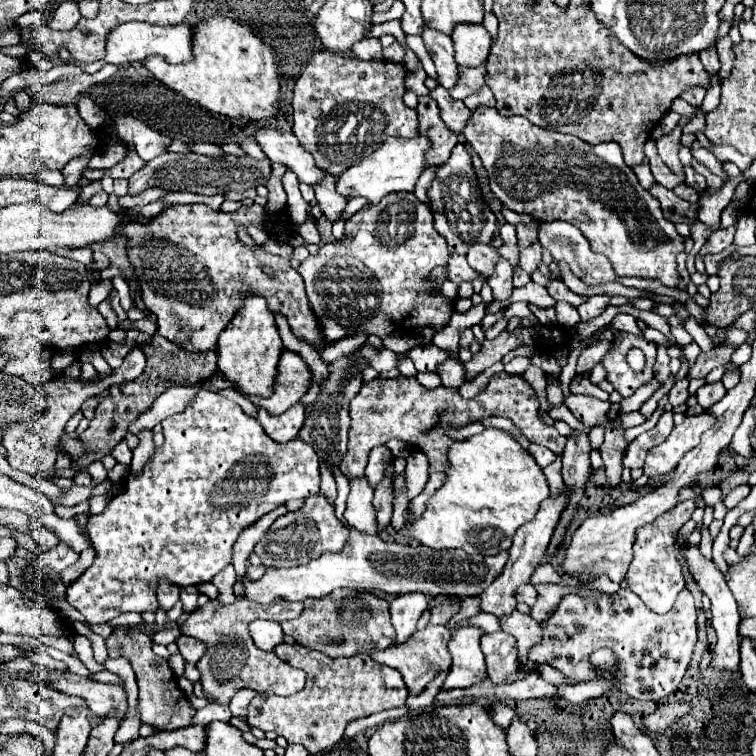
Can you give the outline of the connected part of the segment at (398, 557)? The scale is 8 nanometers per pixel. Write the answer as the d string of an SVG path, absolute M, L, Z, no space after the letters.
M350 528L350 538L346 546L336 554L324 554L324 558L312 560L306 566L296 568L266 568L264 576L256 582L244 578L246 598L252 598L260 604L270 604L274 598L288 600L306 600L322 598L336 588L352 590L382 590L386 594L404 594L404 592L422 592L426 596L478 596L490 582L500 574L506 562L506 552L500 552L492 558L480 554L466 554L464 550L428 550L422 554L422 548L412 548L408 544L384 542L376 534L366 534Z

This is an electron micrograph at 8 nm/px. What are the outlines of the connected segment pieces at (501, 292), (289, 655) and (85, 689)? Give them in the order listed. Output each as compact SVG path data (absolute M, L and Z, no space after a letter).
M500 260L496 266L496 274L492 274L492 278L488 278L488 284L494 292L494 300L496 302L504 302L512 296L512 264L508 260Z
M298 642L280 644L274 652L290 666L306 672L306 686L286 698L266 694L254 696L248 704L248 724L264 732L276 732L284 736L288 744L302 744L309 754L336 746L343 737L346 722L406 704L408 692L400 672L374 662L368 654L330 658Z
M44 670L44 678L48 678L48 682L56 686L56 690L64 690L66 694L72 694L72 696L82 696L88 702L88 708L92 710L92 714L98 718L106 718L110 708L118 708L120 718L124 718L126 714L126 694L122 686L100 684L90 678L76 676L72 672Z

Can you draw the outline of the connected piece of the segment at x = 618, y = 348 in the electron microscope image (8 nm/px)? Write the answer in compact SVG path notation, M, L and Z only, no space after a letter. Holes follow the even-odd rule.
M624 334L622 342L612 342L612 348L602 358L602 362L604 362L604 368L608 370L606 380L610 380L622 396L630 396L640 386L648 384L654 378L652 366L656 362L656 344L648 342L646 338L634 336L634 334ZM634 346L642 348L642 352L646 356L646 368L642 372L634 372L626 362L626 352Z

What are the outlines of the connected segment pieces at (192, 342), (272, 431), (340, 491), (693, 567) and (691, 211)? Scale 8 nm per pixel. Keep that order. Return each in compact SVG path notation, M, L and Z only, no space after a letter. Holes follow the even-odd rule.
M272 164L272 174L270 180L266 182L268 188L266 206L252 204L252 206L242 206L232 214L226 214L222 210L212 210L206 204L170 204L148 222L128 222L124 226L122 234L126 236L128 260L134 266L142 302L152 314L158 316L158 334L162 334L170 342L176 342L178 346L184 346L184 350L188 352L216 350L220 332L232 322L236 312L244 306L244 300L248 296L262 296L268 300L268 308L272 314L282 314L288 320L298 340L308 342L318 350L326 348L328 342L324 338L320 318L314 314L312 306L308 304L302 276L290 266L286 258L270 254L264 244L248 246L238 238L238 228L248 228L248 226L262 228L268 234L272 232L274 238L278 238L284 232L288 234L296 232L296 226L290 222L290 216L286 212L286 190L282 188L282 176L286 170L288 168L284 168L282 164ZM266 266L272 268L272 274L264 272ZM242 288L250 288L248 294L242 294Z
M296 404L292 408L288 408L284 414L280 416L272 416L266 408L258 408L256 418L260 420L262 428L266 430L266 434L276 440L276 442L288 442L292 438L298 436L300 426L304 424L304 406Z
M334 467L333 474L336 480L337 486L337 498L336 498L336 516L342 520L342 523L347 528L350 528L348 523L344 518L344 512L346 509L346 500L348 497L348 492L350 492L350 482L342 476L341 471L338 467Z
M690 546L684 550L682 554L686 560L688 560L688 566L690 566L690 572L694 576L694 580L698 582L698 586L702 588L702 592L712 600L712 626L716 628L716 634L718 634L718 642L716 642L716 648L712 650L712 660L710 660L710 666L714 670L738 670L738 664L740 664L740 638L738 638L738 624L740 624L740 614L738 614L738 604L726 584L726 578L724 574L720 574L712 560L706 560L698 546Z
M654 184L650 188L650 194L660 202L662 206L662 212L668 220L672 220L674 224L688 224L688 226L694 226L698 222L698 212L700 212L700 204L690 204L690 206L684 206L684 200L678 198L672 190L660 186L660 184Z

